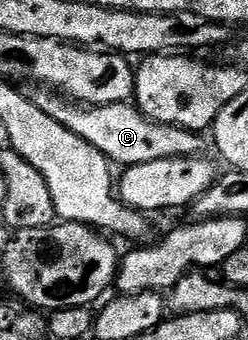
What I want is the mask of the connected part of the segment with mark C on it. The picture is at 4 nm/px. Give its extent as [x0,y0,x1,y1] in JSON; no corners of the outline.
[32,93,205,168]

